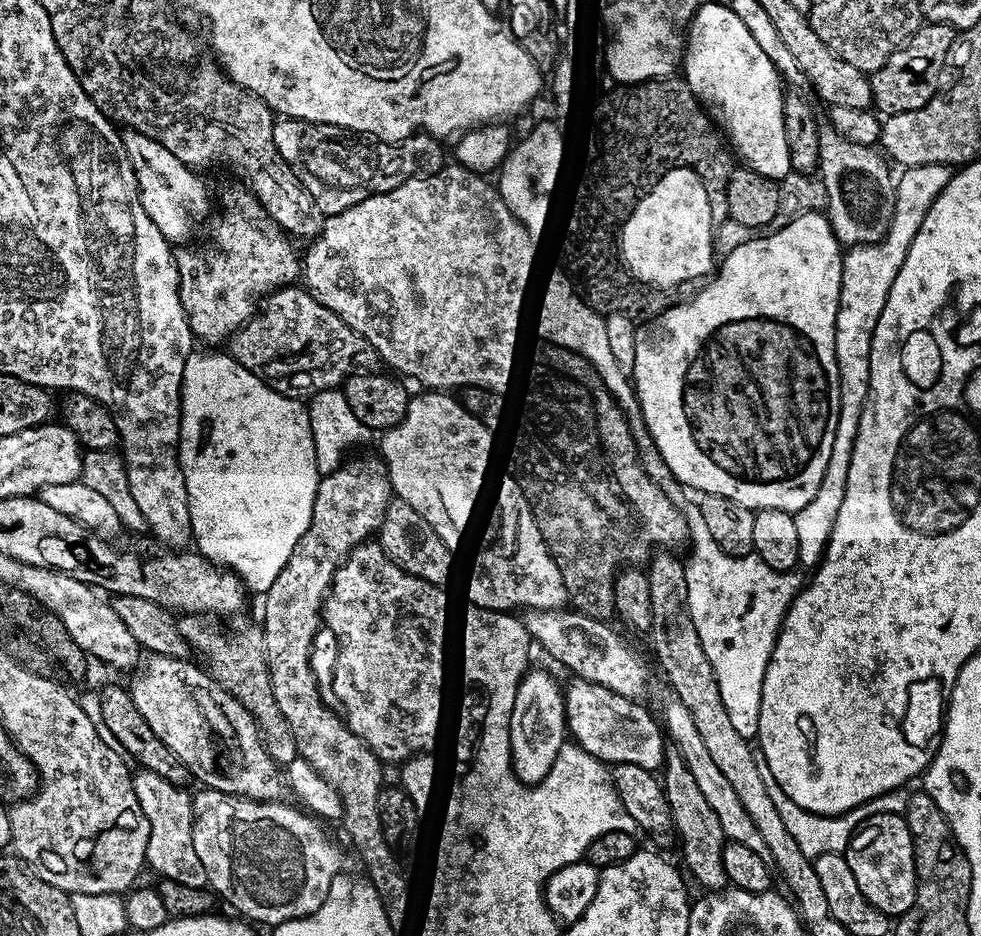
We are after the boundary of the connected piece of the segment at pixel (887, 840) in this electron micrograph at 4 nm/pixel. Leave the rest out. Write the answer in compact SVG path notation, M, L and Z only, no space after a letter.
M878 812L848 843L848 865L866 899L889 918L905 916L916 906L916 846L907 819L894 812Z

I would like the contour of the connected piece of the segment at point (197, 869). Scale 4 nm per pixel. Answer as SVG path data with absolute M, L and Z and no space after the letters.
M140 770L137 773L133 780L131 777L130 792L146 825L144 858L147 867L152 867L157 872L157 877L189 884L195 888L201 887L202 869L192 849L189 793L180 792L184 790L153 772Z

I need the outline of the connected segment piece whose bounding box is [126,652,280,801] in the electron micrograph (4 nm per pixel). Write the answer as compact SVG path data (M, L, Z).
M145 653L143 658L135 665L134 671L130 674L130 686L127 685L126 691L130 696L138 714L146 720L158 739L184 764L188 769L189 777L201 780L201 785L204 788L212 788L216 792L225 792L231 796L244 796L248 800L271 800L275 801L276 796L280 792L280 776L276 773L276 764L268 757L263 746L260 745L260 740L256 737L256 726L252 722L252 716L248 713L249 709L241 704L235 696L229 696L223 688L211 677L211 675L203 668L198 668L194 663L188 661L188 658L158 655L156 653Z

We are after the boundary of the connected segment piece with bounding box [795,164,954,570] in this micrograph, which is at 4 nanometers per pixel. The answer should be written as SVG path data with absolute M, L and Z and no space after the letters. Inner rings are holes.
M947 164L904 168L895 181L896 205L893 220L884 239L876 244L863 244L847 249L844 258L844 286L840 295L840 314L836 319L836 353L840 359L840 387L844 390L840 434L836 438L830 466L826 470L815 500L803 511L795 513L798 522L800 564L809 570L815 569L824 559L824 552L828 549L839 511L842 510L843 499L846 498L856 432L860 429L860 421L865 415L872 391L870 358L876 327L882 318L882 312L890 298L890 290L902 270L914 237L918 234L922 222L926 222L932 204L942 194L944 187L952 181L953 175L953 169Z

